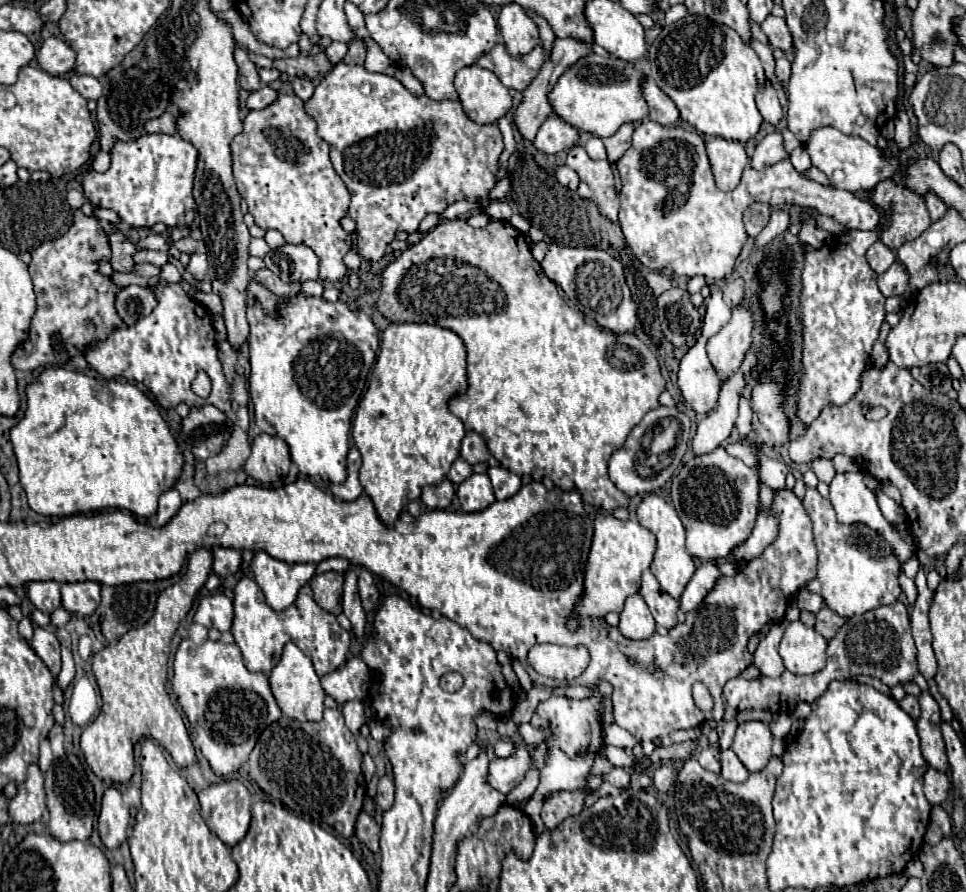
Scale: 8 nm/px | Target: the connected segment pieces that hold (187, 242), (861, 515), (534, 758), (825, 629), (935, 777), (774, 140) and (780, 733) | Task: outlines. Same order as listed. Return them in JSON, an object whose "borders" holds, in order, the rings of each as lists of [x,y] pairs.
{"borders":[[[[192,226],[192,234],[188,236],[188,238],[182,238],[182,240],[178,240],[178,242],[174,242],[174,240],[168,240],[168,244],[170,246],[176,246],[180,252],[184,252],[184,254],[194,254],[194,250],[196,250],[196,246],[198,246],[198,240],[200,240],[200,230],[196,228],[196,226]]],[[[862,472],[836,474],[834,480],[830,482],[830,502],[832,502],[834,510],[836,510],[838,522],[842,522],[842,524],[858,524],[860,522],[860,524],[866,524],[868,528],[876,530],[890,544],[890,548],[892,548],[894,556],[898,558],[900,566],[904,566],[904,562],[912,558],[912,544],[906,540],[906,536],[892,522],[888,522],[882,516],[882,512],[880,512],[880,508],[876,504],[876,496],[862,482]]],[[[522,744],[516,746],[516,754],[512,758],[494,758],[488,768],[488,784],[506,796],[524,780],[524,774],[530,766],[544,766],[544,744],[540,744],[534,750]]],[[[822,608],[816,614],[816,626],[814,628],[816,628],[818,634],[822,634],[826,640],[830,640],[830,638],[836,636],[836,632],[842,628],[842,624],[844,624],[844,618],[842,616],[838,616],[830,608]]],[[[928,768],[928,772],[924,774],[924,794],[926,800],[930,802],[930,806],[940,806],[944,804],[944,800],[950,794],[950,778],[946,772],[938,772],[934,768]]],[[[772,132],[768,134],[758,146],[756,146],[756,152],[752,156],[752,168],[756,170],[762,170],[766,166],[772,166],[780,160],[788,158],[788,152],[784,148],[784,140],[782,140],[782,134],[780,132]]],[[[780,714],[778,720],[771,722],[768,727],[773,737],[783,739],[789,733],[792,722],[791,714]]]]}

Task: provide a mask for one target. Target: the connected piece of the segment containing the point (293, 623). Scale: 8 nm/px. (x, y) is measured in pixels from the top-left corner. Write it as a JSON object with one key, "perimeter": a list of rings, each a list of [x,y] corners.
{"perimeter":[[[242,578],[236,584],[234,590],[234,624],[232,624],[232,634],[234,640],[244,656],[244,664],[250,672],[262,672],[270,674],[272,668],[278,664],[282,658],[282,648],[288,642],[294,642],[314,664],[316,674],[322,678],[334,670],[338,670],[346,662],[346,652],[350,644],[350,634],[338,624],[336,616],[322,610],[314,598],[312,598],[312,588],[306,584],[296,602],[282,610],[274,612],[258,588],[258,584],[252,578]]]}

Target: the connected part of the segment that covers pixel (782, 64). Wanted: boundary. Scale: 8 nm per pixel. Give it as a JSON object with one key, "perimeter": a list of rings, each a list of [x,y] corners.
{"perimeter":[[[784,56],[782,58],[778,58],[776,60],[776,76],[778,76],[778,80],[780,80],[780,84],[786,88],[786,84],[788,84],[788,80],[790,80],[790,74],[792,74],[792,64],[790,64],[790,60],[786,60]]]}

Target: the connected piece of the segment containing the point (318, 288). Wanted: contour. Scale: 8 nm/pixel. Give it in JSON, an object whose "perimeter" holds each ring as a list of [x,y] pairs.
{"perimeter":[[[308,280],[308,282],[304,282],[302,286],[300,286],[300,292],[298,294],[304,294],[304,296],[320,296],[322,294],[322,288],[324,288],[324,284],[320,282],[320,280]]]}

